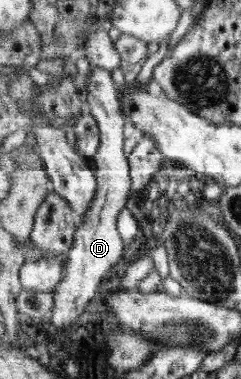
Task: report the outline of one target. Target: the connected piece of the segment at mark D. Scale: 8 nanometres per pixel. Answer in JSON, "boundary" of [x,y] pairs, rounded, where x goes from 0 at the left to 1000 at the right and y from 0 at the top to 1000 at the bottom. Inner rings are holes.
{"boundary":[[[386,177],[365,224],[369,293],[402,317],[415,338],[415,388],[382,430],[394,441],[411,496],[394,530],[353,562],[340,586],[324,583],[320,620],[295,662],[278,670],[270,728],[237,755],[228,784],[228,860],[295,860],[344,823],[386,813],[407,792],[423,744],[481,704],[506,697],[519,660],[485,586],[510,549],[539,536],[548,464],[535,412],[519,412],[519,301],[515,274],[498,261],[461,187]]]}

